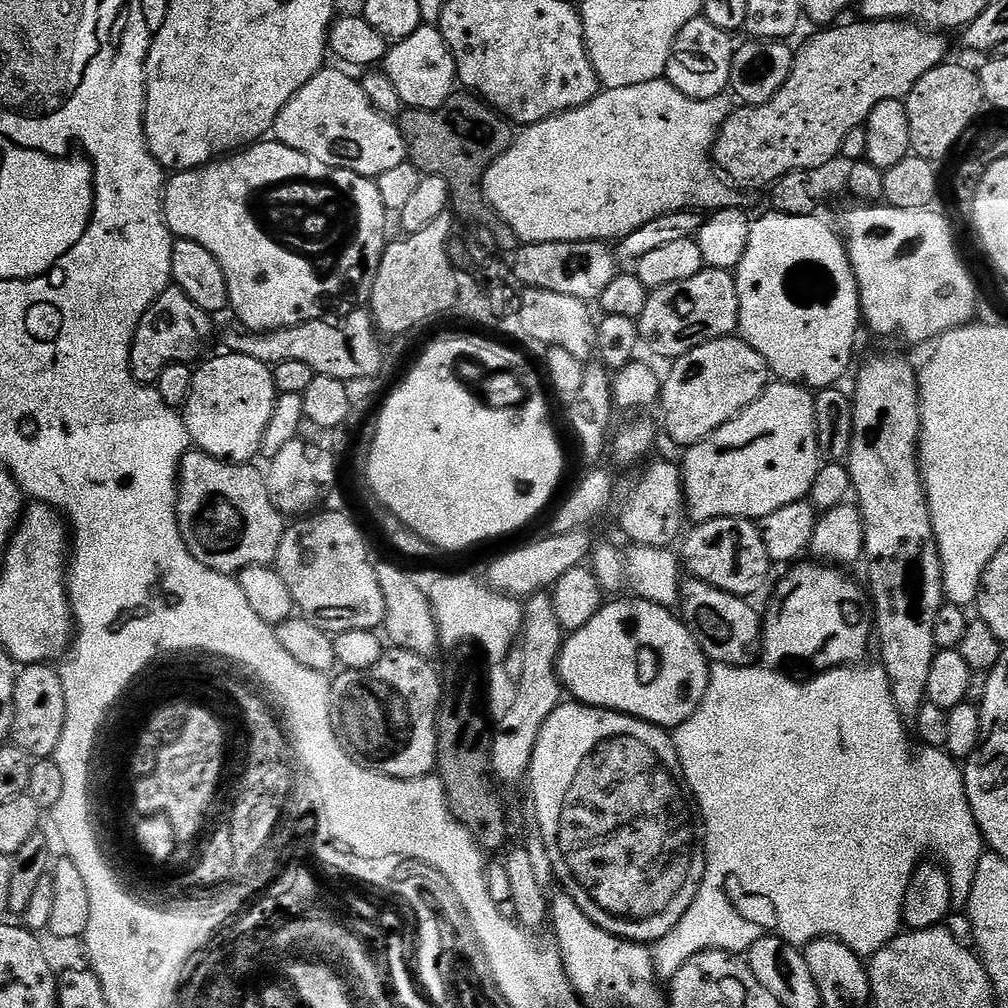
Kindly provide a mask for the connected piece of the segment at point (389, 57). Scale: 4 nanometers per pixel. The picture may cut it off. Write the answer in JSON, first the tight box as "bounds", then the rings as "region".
{"bounds":[382,26,458,109],"region":[[[422,26],[410,34],[410,38],[395,41],[384,55],[382,71],[394,84],[394,90],[398,90],[398,98],[402,98],[405,109],[441,108],[453,96],[455,88],[452,87],[458,84],[452,51],[436,26]]]}

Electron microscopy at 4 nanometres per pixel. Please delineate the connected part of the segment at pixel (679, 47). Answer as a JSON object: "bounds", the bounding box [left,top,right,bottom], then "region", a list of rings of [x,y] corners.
{"bounds":[666,18,734,100],"region":[[[701,18],[686,22],[686,26],[682,26],[682,34],[678,34],[672,47],[666,78],[675,88],[682,90],[682,94],[695,100],[709,100],[725,95],[730,88],[730,66],[734,51],[732,40],[729,33],[718,30],[718,26],[709,20]]]}

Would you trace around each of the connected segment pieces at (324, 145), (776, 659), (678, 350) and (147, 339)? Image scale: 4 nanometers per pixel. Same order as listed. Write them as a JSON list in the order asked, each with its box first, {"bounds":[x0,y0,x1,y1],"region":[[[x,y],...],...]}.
[{"bounds":[275,68,408,178],"region":[[[321,68],[298,94],[294,94],[294,98],[290,98],[290,102],[286,102],[276,119],[275,139],[306,154],[317,165],[341,168],[356,176],[375,178],[386,174],[393,166],[405,163],[408,151],[399,123],[378,114],[378,110],[370,106],[370,98],[366,98],[355,75],[336,68]]]},{"bounds":[762,562,874,670],"region":[[[824,562],[804,563],[797,563],[781,582],[780,608],[763,621],[762,656],[768,659],[765,661],[784,666],[780,664],[787,660],[805,660],[816,670],[843,668],[863,661],[868,639],[874,636],[871,627],[864,628],[864,608],[860,603],[865,603],[865,589],[860,589],[839,567]]]},{"bounds":[638,267,740,362],"region":[[[709,267],[694,274],[694,278],[686,278],[686,282],[651,289],[646,310],[642,310],[638,321],[640,339],[646,348],[665,356],[668,362],[675,362],[678,357],[711,340],[731,337],[739,322],[740,303],[735,275],[723,268]]]},{"bounds":[128,286,213,386],"region":[[[175,286],[168,287],[152,303],[150,310],[146,310],[142,322],[138,322],[128,363],[132,377],[139,384],[152,386],[162,374],[162,370],[166,370],[166,366],[195,365],[205,355],[203,352],[207,350],[208,343],[212,340],[212,320],[213,317],[209,313],[203,312],[198,306],[194,306],[194,302],[190,302],[190,298],[186,298],[182,289]]]}]

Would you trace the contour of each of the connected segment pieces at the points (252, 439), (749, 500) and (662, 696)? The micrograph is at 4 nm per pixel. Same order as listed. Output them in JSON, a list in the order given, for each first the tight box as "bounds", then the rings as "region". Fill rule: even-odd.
[{"bounds":[182,355,278,464],"region":[[[227,355],[205,359],[193,371],[192,389],[182,415],[191,443],[199,451],[232,464],[247,464],[257,459],[278,393],[269,365],[249,356]]]},{"bounds":[682,382,822,521],"region":[[[772,382],[764,389],[764,393],[750,406],[741,410],[739,416],[735,416],[730,422],[726,422],[714,434],[710,434],[702,442],[692,445],[683,453],[684,464],[682,463],[684,502],[689,517],[693,521],[713,520],[723,516],[742,516],[745,518],[759,518],[774,514],[774,510],[782,510],[782,506],[790,506],[790,502],[798,502],[809,495],[814,486],[815,476],[822,467],[822,457],[818,446],[818,426],[816,425],[816,398],[805,385],[790,384],[787,382]]]},{"bounds":[556,596,711,730],"region":[[[627,596],[616,598],[614,602],[609,601],[600,608],[598,614],[594,614],[594,618],[590,618],[590,622],[586,622],[586,626],[582,626],[582,630],[571,633],[565,639],[560,657],[556,663],[556,673],[560,675],[560,682],[564,685],[567,695],[573,701],[581,704],[589,704],[592,708],[606,708],[609,712],[623,712],[626,716],[634,716],[638,720],[645,720],[648,724],[654,724],[658,728],[665,730],[674,730],[682,722],[686,722],[691,718],[705,697],[705,692],[709,686],[709,674],[711,665],[704,651],[701,650],[700,644],[693,638],[692,632],[687,624],[675,611],[669,608],[658,606],[649,600],[644,600],[637,596]]]}]

